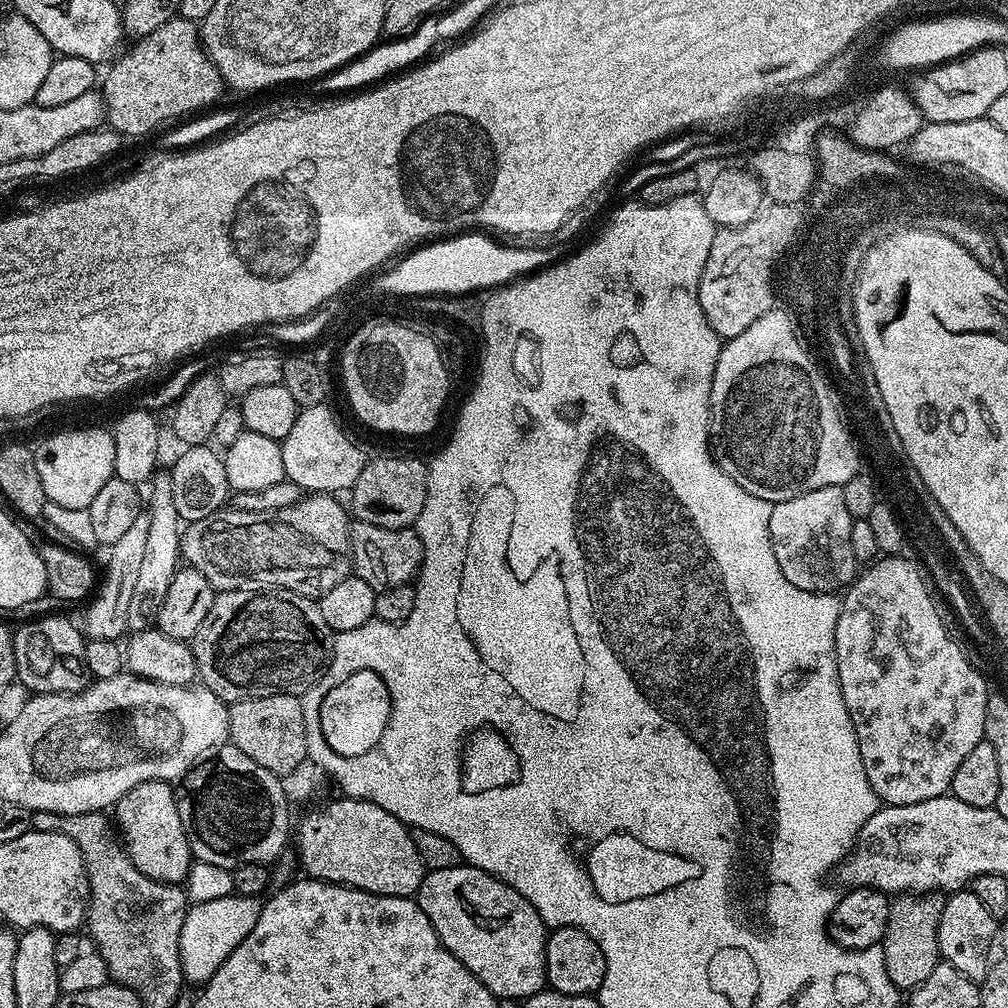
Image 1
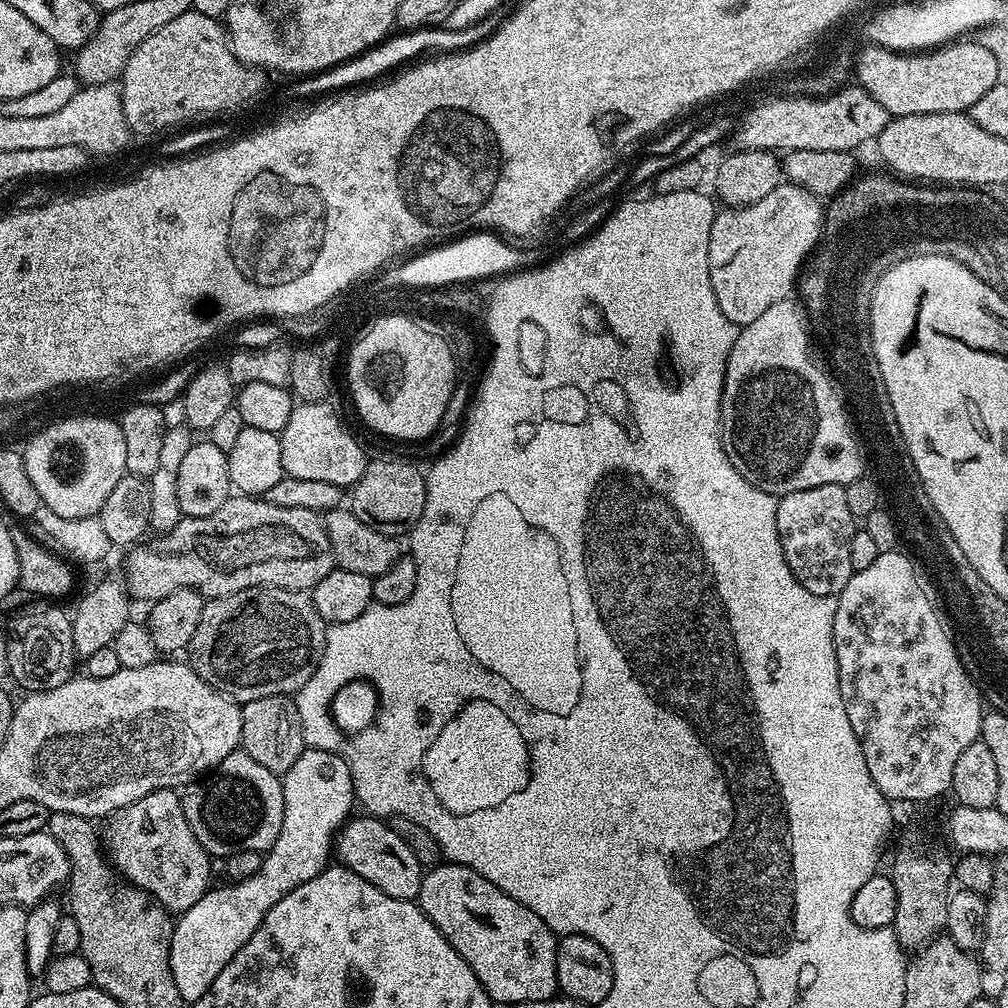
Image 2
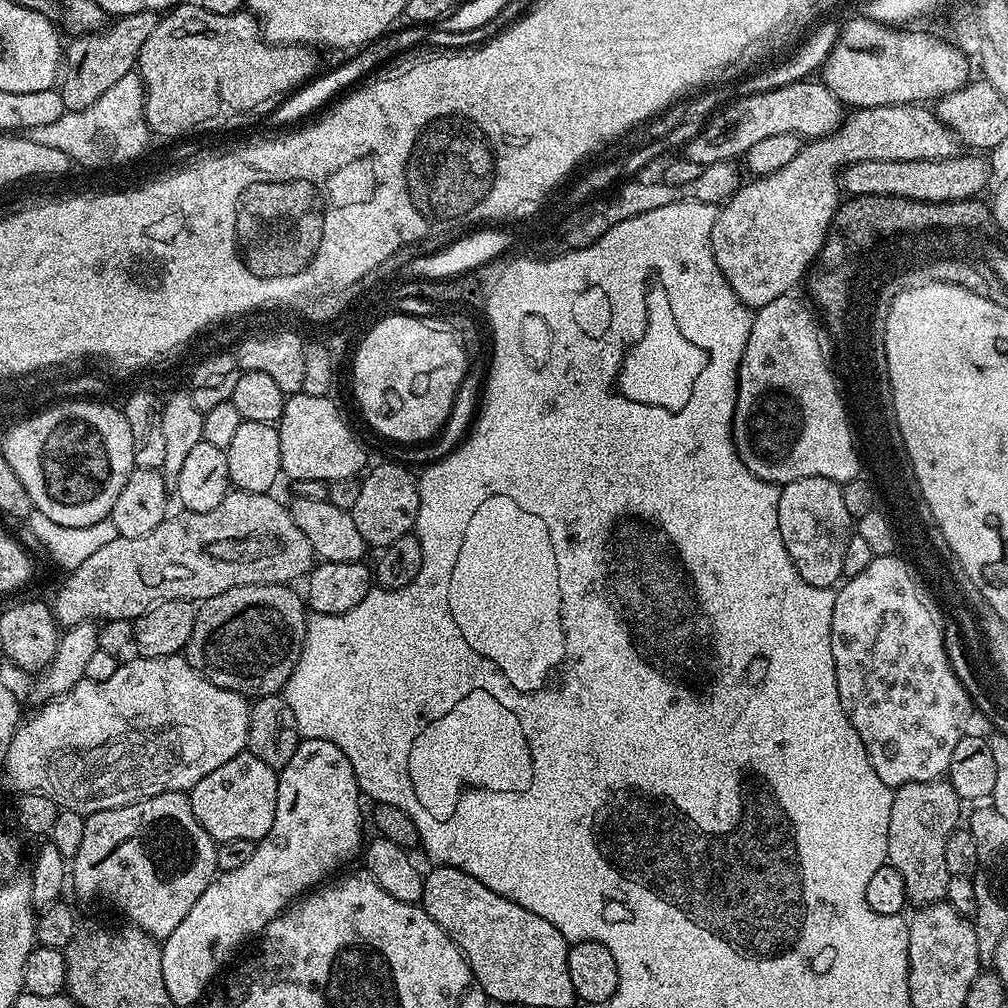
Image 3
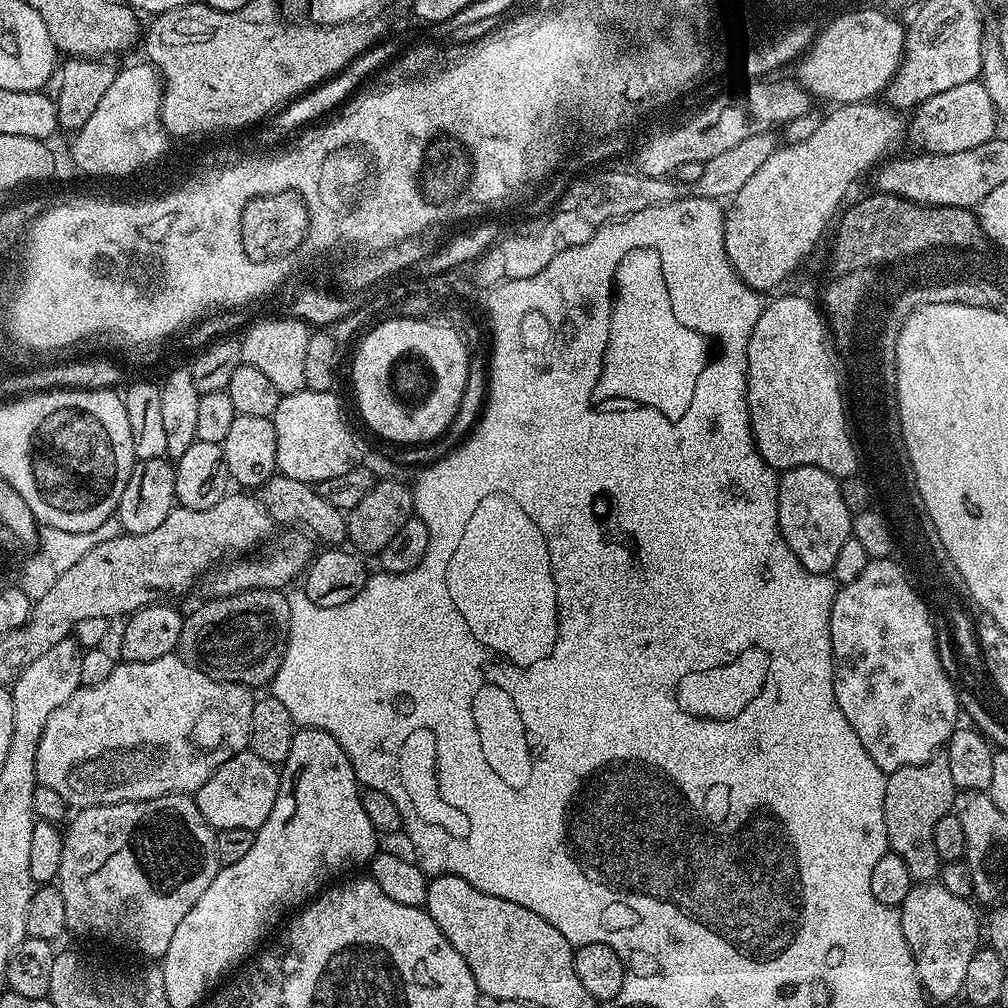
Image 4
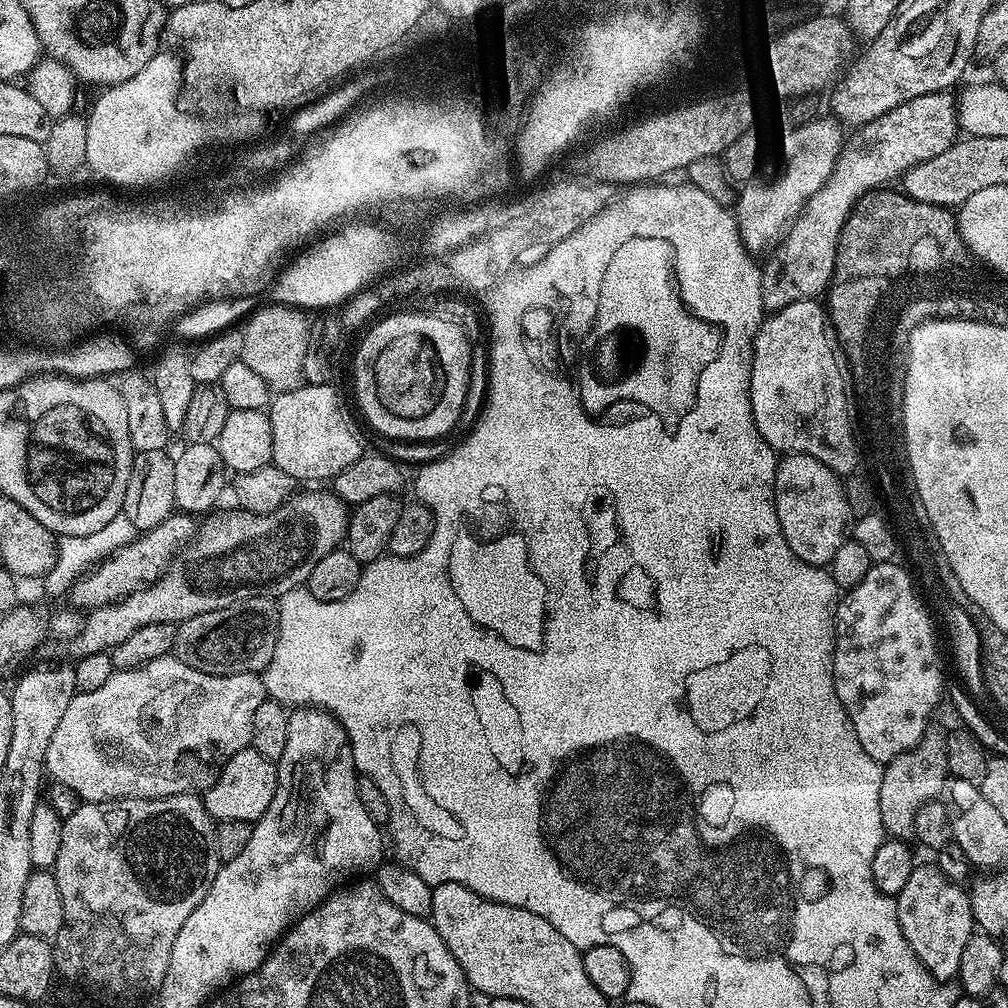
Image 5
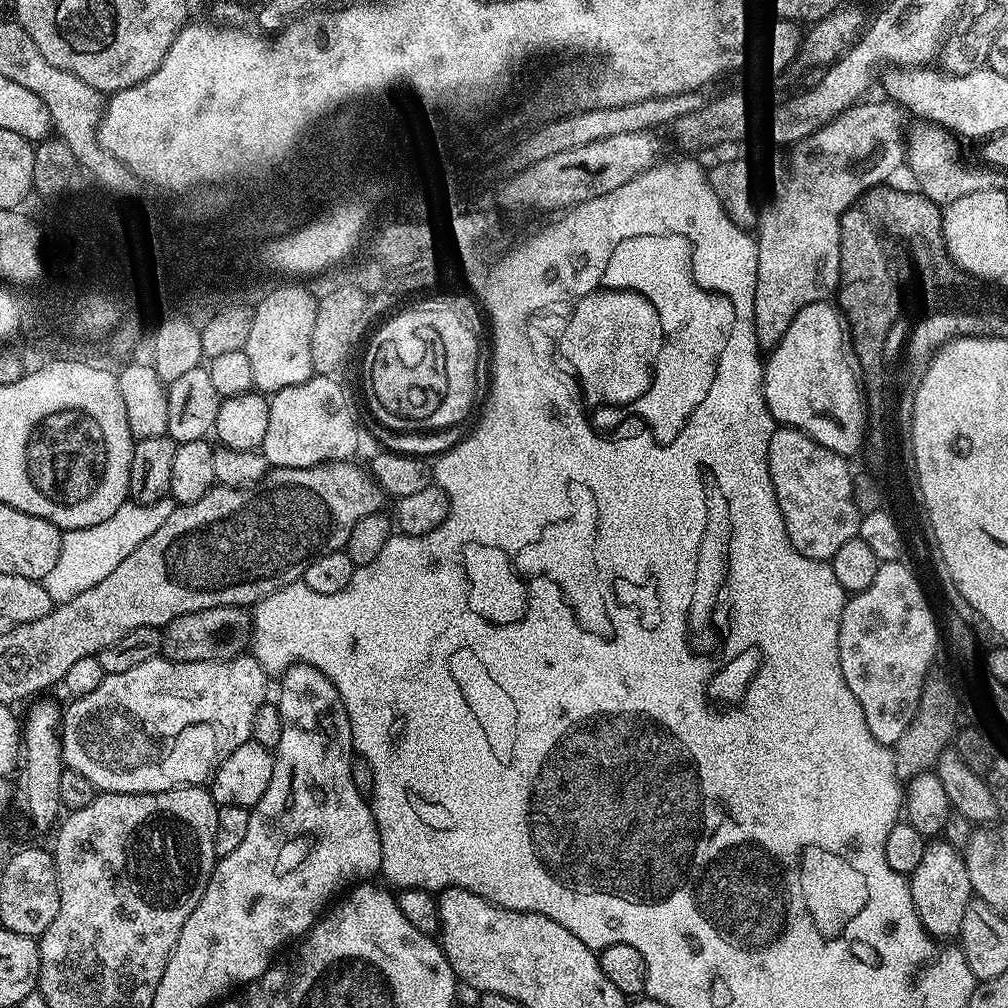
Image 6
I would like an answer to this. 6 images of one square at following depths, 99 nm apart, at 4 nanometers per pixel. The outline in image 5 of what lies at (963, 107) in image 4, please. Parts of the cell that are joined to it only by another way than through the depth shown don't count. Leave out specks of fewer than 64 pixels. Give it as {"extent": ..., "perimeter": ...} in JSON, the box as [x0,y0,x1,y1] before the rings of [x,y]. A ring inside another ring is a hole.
{"extent":[760,92,958,313],"perimeter":[[[935,92],[926,94],[922,98],[910,98],[910,102],[902,102],[894,106],[894,110],[874,118],[870,123],[859,125],[853,131],[856,133],[849,140],[847,137],[846,146],[841,147],[840,156],[836,159],[836,165],[830,178],[801,208],[799,216],[791,221],[782,239],[771,249],[772,257],[760,268],[761,300],[769,313],[777,312],[779,308],[790,306],[799,300],[814,300],[823,297],[826,289],[832,283],[839,235],[842,234],[844,223],[856,203],[866,193],[891,185],[891,180],[899,181],[911,168],[942,154],[942,150],[956,143],[958,139],[958,104],[953,97],[952,100],[950,97],[948,92]]]}

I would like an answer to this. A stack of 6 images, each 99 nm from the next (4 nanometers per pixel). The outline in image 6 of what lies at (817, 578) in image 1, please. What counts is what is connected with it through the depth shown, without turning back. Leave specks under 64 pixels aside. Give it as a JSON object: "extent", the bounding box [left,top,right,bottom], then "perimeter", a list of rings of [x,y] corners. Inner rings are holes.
{"extent":[768,427,861,561],"perimeter":[[[777,427],[770,438],[768,447],[768,465],[770,478],[774,486],[774,494],[778,502],[778,510],[784,519],[784,529],[798,554],[815,560],[831,561],[838,549],[851,540],[857,539],[860,531],[861,512],[856,509],[852,497],[853,469],[848,469],[849,461],[836,452],[826,450],[824,446],[814,442],[804,432],[796,429]]]}

